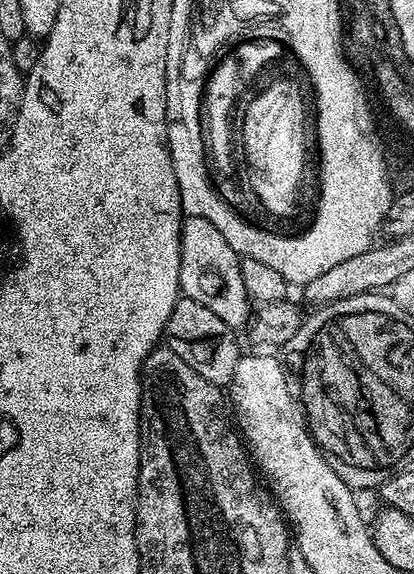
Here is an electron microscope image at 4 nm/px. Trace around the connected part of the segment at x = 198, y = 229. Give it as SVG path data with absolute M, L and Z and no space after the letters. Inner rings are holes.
M193 215L183 220L180 228L180 290L187 298L218 313L218 317L233 329L243 328L250 319L250 300L242 285L240 261L241 256L226 245L222 233L218 233L210 221Z

